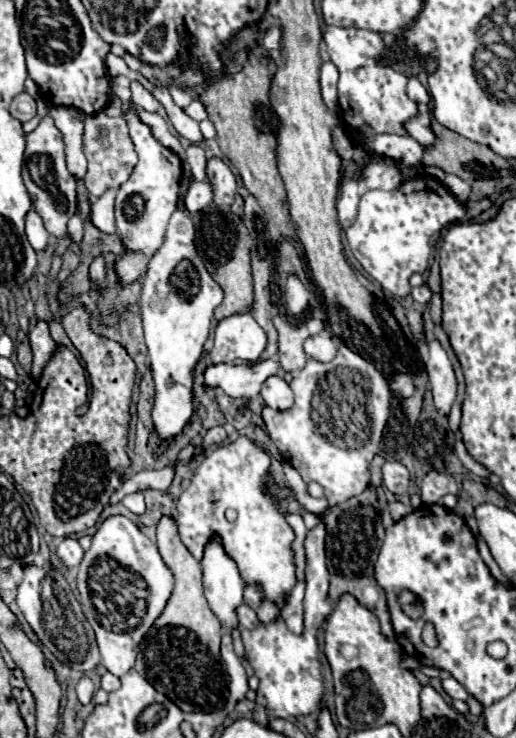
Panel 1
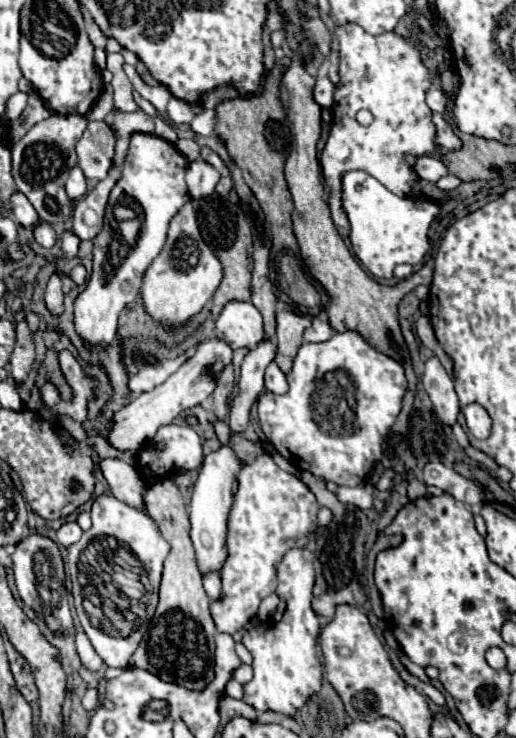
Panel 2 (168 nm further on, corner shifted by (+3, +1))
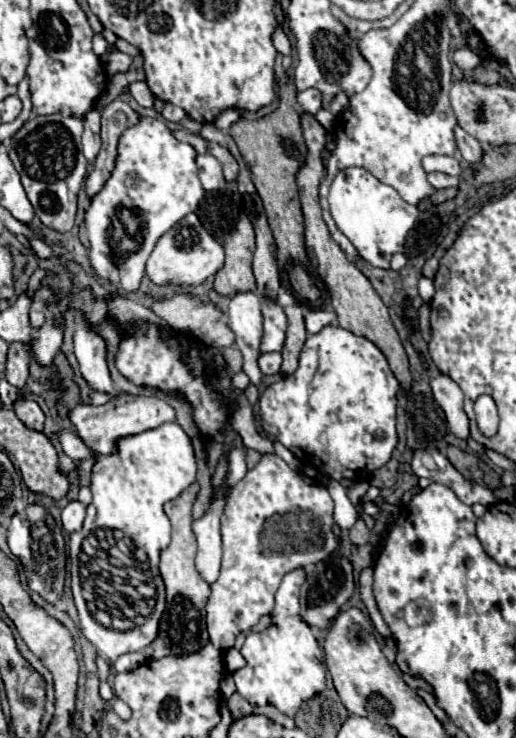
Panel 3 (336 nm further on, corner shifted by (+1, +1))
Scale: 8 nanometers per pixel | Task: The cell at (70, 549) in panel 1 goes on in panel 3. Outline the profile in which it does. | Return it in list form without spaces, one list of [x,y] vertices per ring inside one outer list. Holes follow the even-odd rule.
[[[69,502],[61,512],[63,530],[69,534],[79,532],[79,528],[83,526],[83,520],[85,520],[85,506],[81,502]]]

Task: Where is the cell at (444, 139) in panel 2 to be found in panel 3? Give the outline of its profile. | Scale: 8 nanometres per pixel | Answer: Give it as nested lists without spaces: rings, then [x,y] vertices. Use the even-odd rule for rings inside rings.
[[[455,126],[455,140],[457,140],[457,148],[459,148],[461,156],[469,164],[475,164],[475,162],[481,160],[483,144],[479,140],[475,140],[473,136],[467,136],[467,132],[463,132],[459,126]]]

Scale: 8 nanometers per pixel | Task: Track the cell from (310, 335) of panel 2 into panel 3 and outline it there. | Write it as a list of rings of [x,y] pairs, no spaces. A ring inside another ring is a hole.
[[[315,308],[315,310],[309,310],[309,312],[305,314],[305,326],[307,326],[307,332],[309,332],[309,334],[317,334],[317,332],[321,332],[325,326],[331,326],[331,324],[337,324],[335,312]]]

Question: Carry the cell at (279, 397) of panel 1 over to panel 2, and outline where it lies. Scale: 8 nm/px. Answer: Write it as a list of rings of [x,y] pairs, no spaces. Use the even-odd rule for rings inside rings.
[[[271,362],[267,366],[265,390],[273,392],[273,394],[285,394],[287,392],[287,378],[285,378],[285,374],[279,370],[279,366],[275,362]]]

